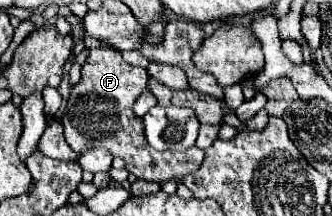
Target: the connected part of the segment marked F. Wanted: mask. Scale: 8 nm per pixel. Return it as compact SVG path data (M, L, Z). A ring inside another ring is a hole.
M96 47L90 49L80 75L82 75L80 81L72 85L70 99L62 115L66 143L76 153L86 153L98 147L108 149L114 157L124 159L126 169L134 177L156 183L184 179L202 165L206 151L200 147L192 147L184 153L174 153L174 151L156 151L148 145L144 135L144 123L132 111L138 95L148 87L150 75L146 69L132 67L122 59L118 51Z

